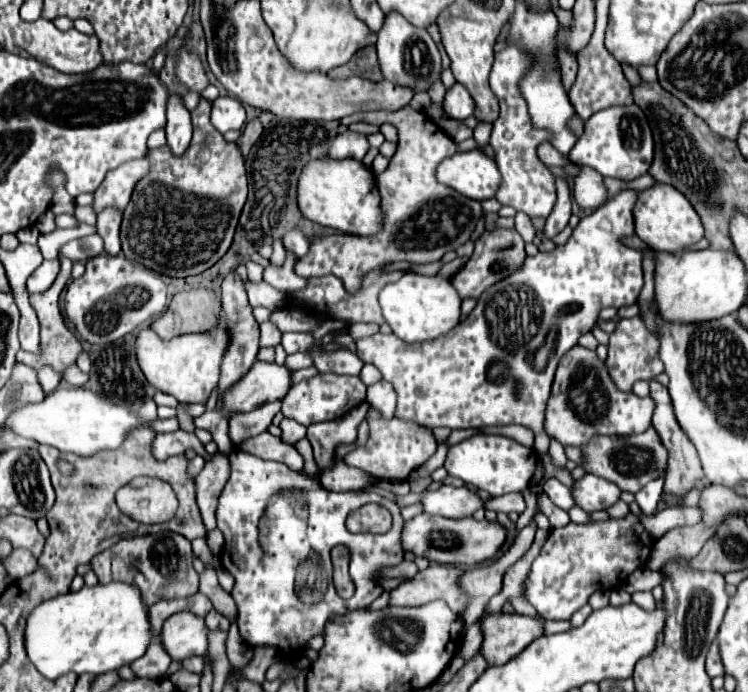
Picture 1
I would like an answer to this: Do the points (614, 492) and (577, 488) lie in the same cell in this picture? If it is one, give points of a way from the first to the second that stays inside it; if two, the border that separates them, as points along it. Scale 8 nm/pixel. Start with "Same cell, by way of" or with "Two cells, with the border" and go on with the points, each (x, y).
Same cell, by way of (594, 495)

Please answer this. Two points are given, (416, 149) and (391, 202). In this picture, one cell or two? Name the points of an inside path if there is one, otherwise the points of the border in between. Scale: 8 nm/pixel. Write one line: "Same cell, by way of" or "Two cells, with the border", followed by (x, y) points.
Same cell, by way of (412, 187)

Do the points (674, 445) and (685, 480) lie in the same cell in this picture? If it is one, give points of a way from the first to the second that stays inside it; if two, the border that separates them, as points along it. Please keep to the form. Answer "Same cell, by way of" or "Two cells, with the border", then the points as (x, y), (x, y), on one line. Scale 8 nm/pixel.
Same cell, by way of (681, 463)

